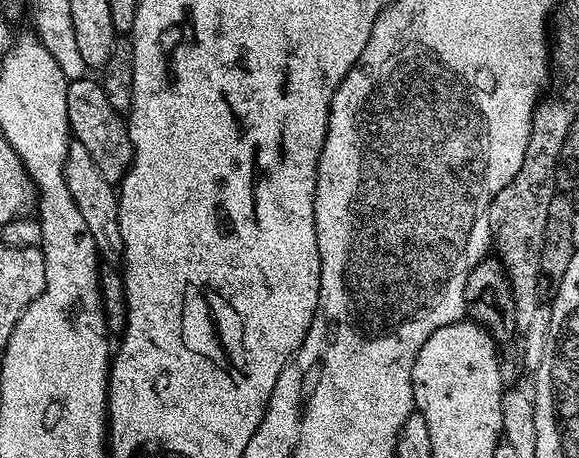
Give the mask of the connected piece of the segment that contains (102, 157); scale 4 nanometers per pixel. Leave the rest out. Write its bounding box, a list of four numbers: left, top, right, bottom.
[67,75,135,183]

